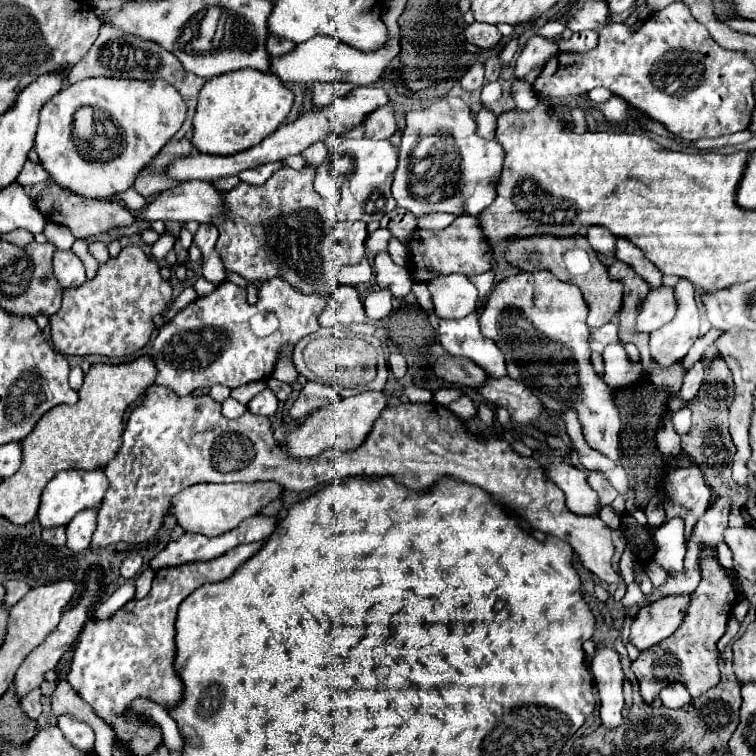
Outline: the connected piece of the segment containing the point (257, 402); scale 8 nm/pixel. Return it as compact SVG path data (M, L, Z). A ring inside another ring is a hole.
M264 388L248 402L248 410L256 416L274 416L278 410L278 398L272 394L272 390Z

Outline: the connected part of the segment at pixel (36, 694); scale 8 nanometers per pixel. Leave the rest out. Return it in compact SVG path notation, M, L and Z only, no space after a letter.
M40 688L32 690L30 694L26 694L22 698L22 708L30 718L38 718L42 712L42 704L40 704Z

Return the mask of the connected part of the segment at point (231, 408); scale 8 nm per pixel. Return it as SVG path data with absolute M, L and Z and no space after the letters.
M228 398L228 400L222 402L222 414L224 414L226 418L230 418L230 420L240 418L244 412L246 412L246 406L240 404L240 402L236 402L234 398Z

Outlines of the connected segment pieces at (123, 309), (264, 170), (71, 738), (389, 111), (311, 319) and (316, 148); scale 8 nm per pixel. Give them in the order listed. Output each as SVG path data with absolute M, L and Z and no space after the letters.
M126 246L116 258L100 264L96 276L82 286L64 290L62 308L50 316L52 342L62 354L128 356L138 352L154 332L154 316L172 302L172 286L138 246Z
M272 162L272 164L264 164L264 166L256 166L252 170L246 170L244 174L240 174L240 180L250 184L250 186L262 186L270 176L272 172L276 172L280 168L278 162Z
M60 716L58 718L58 728L62 730L64 738L72 746L80 748L82 752L92 752L92 748L94 748L94 730L88 724L78 722L70 716Z
M382 106L364 118L366 136L372 140L386 140L396 132L396 118L392 106Z
M282 278L264 282L258 288L256 304L248 304L246 288L226 280L212 294L182 308L168 326L160 328L152 352L158 368L156 384L182 398L196 388L212 388L214 384L236 388L270 378L284 346L296 346L298 340L320 328L318 316L326 304L328 294L304 294Z
M316 142L312 146L308 146L304 152L302 152L304 160L310 162L312 166L320 166L324 162L324 158L328 156L328 148L322 144L322 142Z

